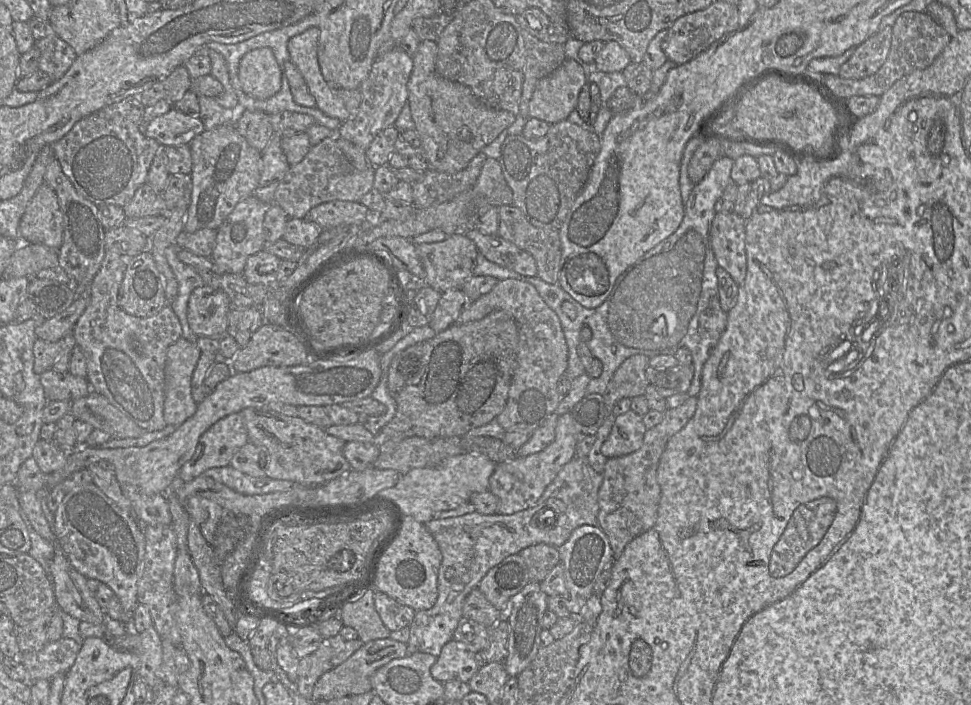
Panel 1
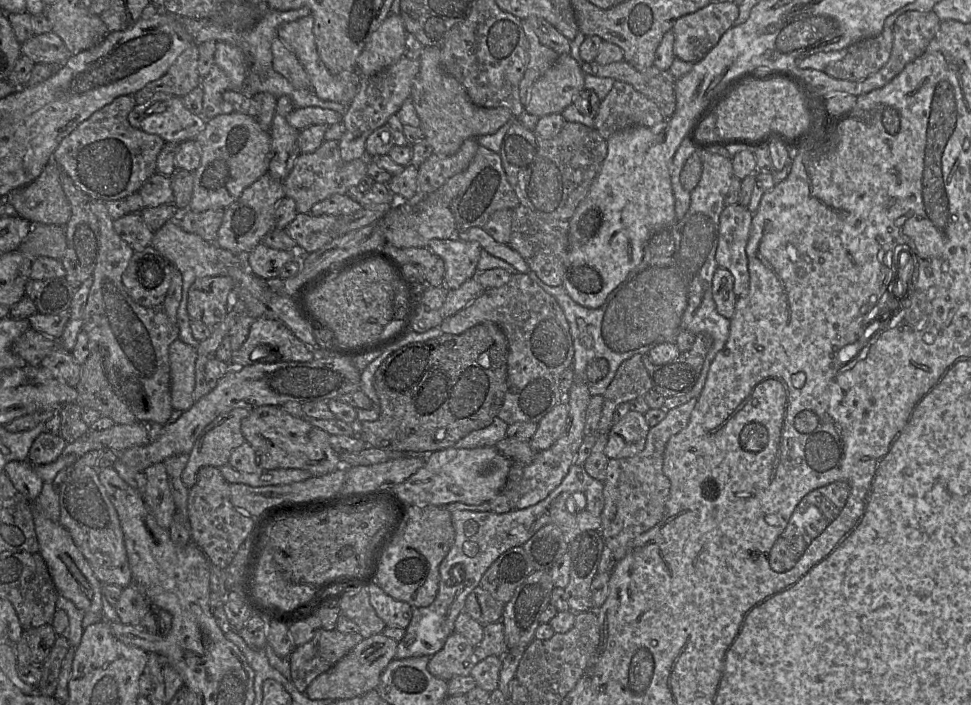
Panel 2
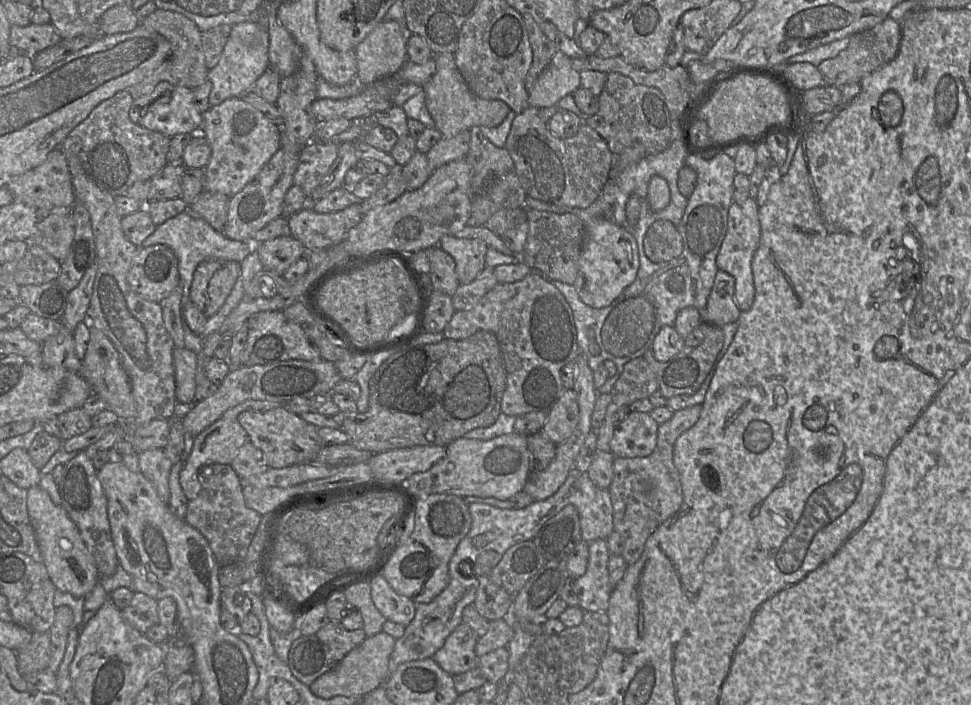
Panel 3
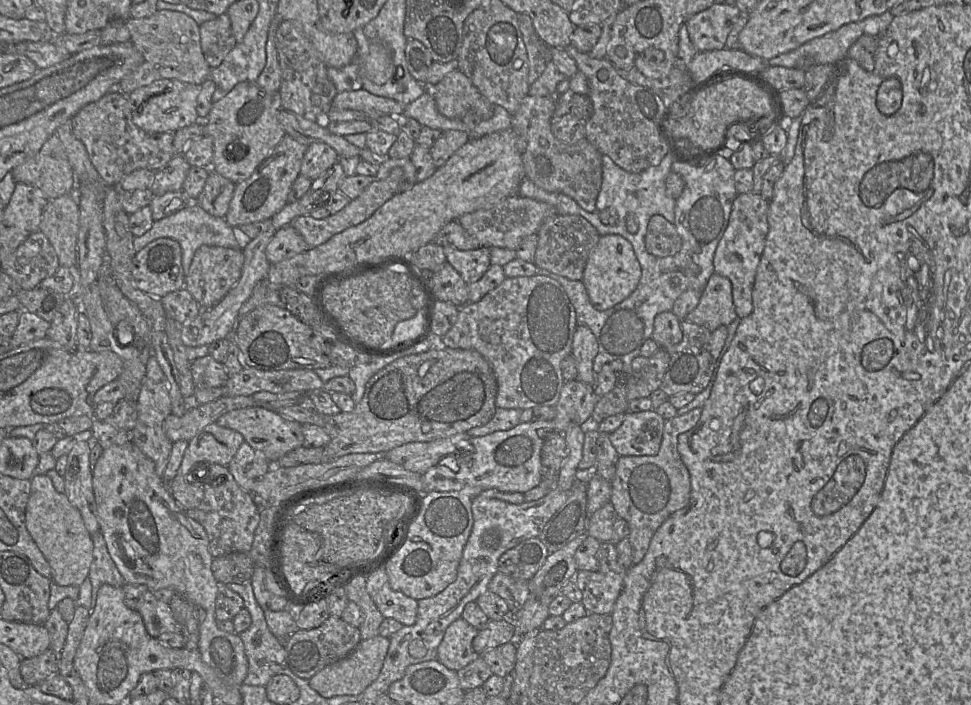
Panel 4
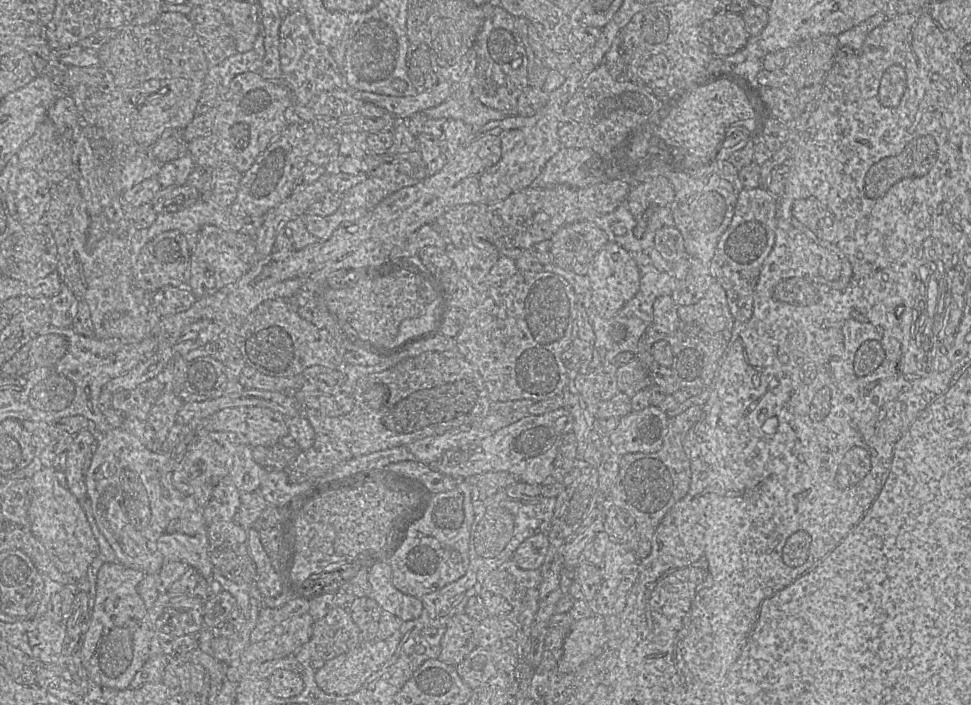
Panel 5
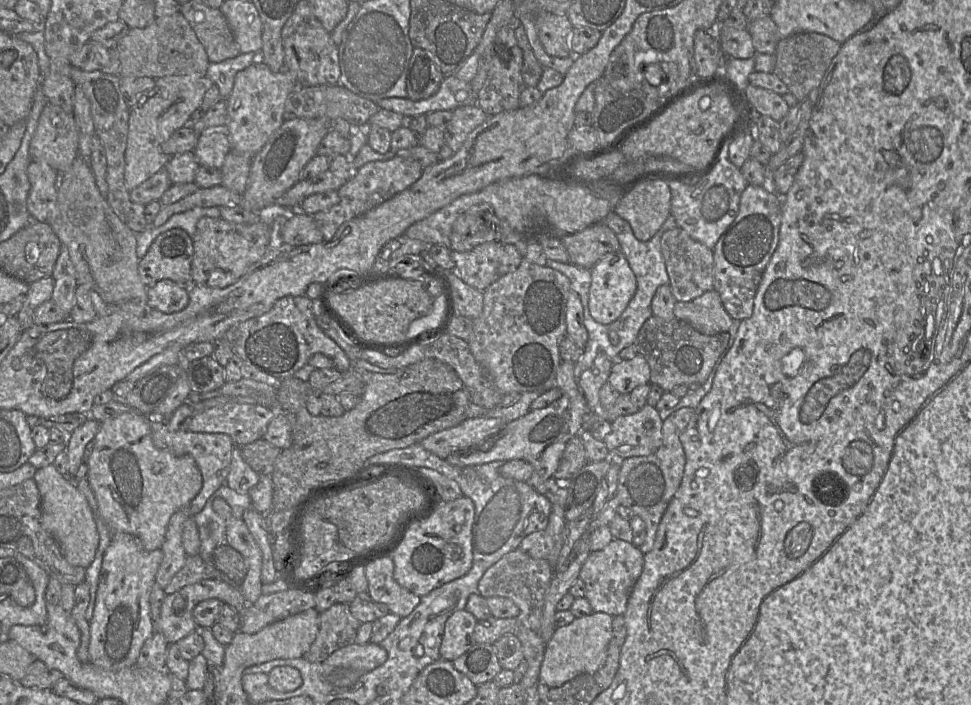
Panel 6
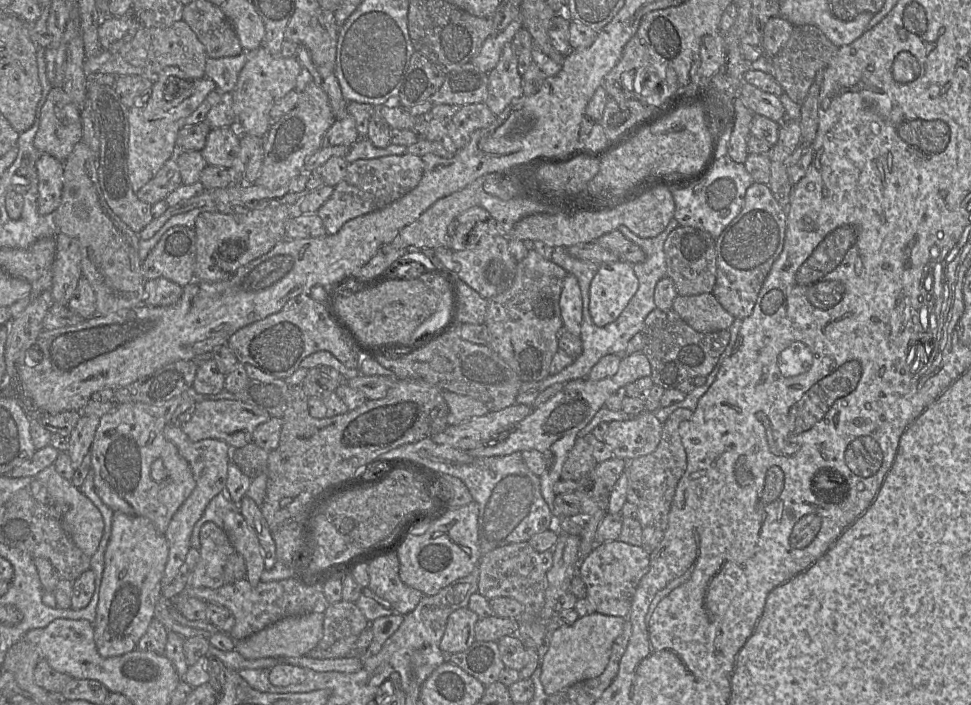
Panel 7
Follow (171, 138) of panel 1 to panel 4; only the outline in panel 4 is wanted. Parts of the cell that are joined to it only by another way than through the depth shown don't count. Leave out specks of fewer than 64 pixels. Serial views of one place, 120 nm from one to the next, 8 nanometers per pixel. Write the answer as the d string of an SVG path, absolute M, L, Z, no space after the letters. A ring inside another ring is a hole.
M172 80L167 92L145 102L142 113L132 113L132 121L147 133L174 133L199 121L196 104L200 91L201 85Z

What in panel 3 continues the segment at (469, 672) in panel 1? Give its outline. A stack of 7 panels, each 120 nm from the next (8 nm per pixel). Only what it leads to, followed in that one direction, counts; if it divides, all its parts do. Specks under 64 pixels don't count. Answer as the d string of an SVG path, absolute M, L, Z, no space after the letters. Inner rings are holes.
M462 622L432 658L452 676L464 673L478 666L478 657L475 654L478 639L477 633Z

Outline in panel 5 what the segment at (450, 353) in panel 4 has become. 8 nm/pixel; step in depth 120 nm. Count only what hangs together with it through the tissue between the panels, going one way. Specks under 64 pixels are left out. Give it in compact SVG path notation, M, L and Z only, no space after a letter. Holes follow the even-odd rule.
M427 352L402 360L395 366L378 373L360 377L353 390L354 406L348 414L328 417L316 409L305 409L305 418L315 431L313 445L299 452L284 471L292 484L317 483L336 465L355 457L367 455L416 440L441 435L452 429L471 429L489 412L491 401L485 382L477 367L457 353Z

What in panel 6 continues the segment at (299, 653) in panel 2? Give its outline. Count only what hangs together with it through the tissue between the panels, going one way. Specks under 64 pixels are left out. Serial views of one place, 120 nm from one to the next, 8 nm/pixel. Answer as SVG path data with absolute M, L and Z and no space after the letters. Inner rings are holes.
M335 603L319 617L317 637L303 656L311 663L323 663L336 650L354 644L361 625L347 604Z

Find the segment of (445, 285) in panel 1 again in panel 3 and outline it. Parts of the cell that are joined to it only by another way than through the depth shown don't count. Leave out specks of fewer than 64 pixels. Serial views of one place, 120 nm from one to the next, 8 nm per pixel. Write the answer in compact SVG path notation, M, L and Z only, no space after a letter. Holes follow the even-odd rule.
M444 236L438 246L454 259L460 285L471 283L485 268L488 246L481 239Z

